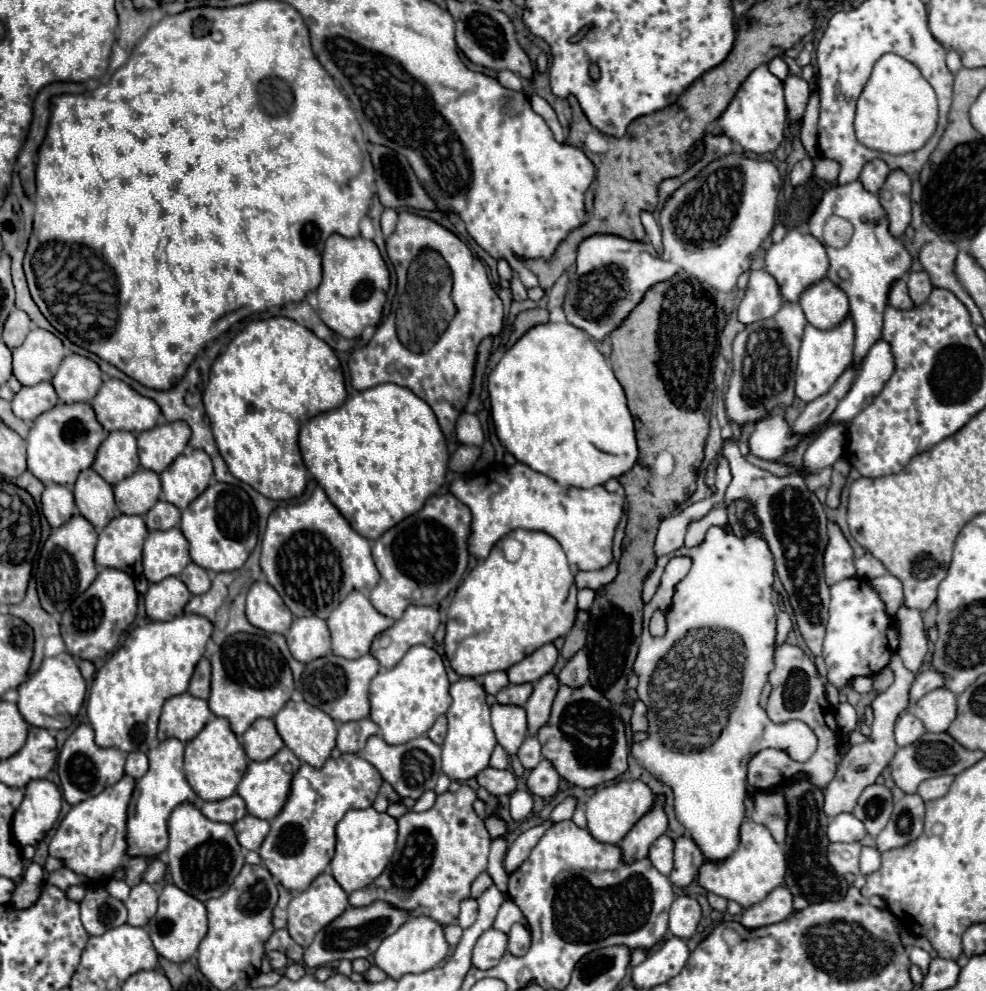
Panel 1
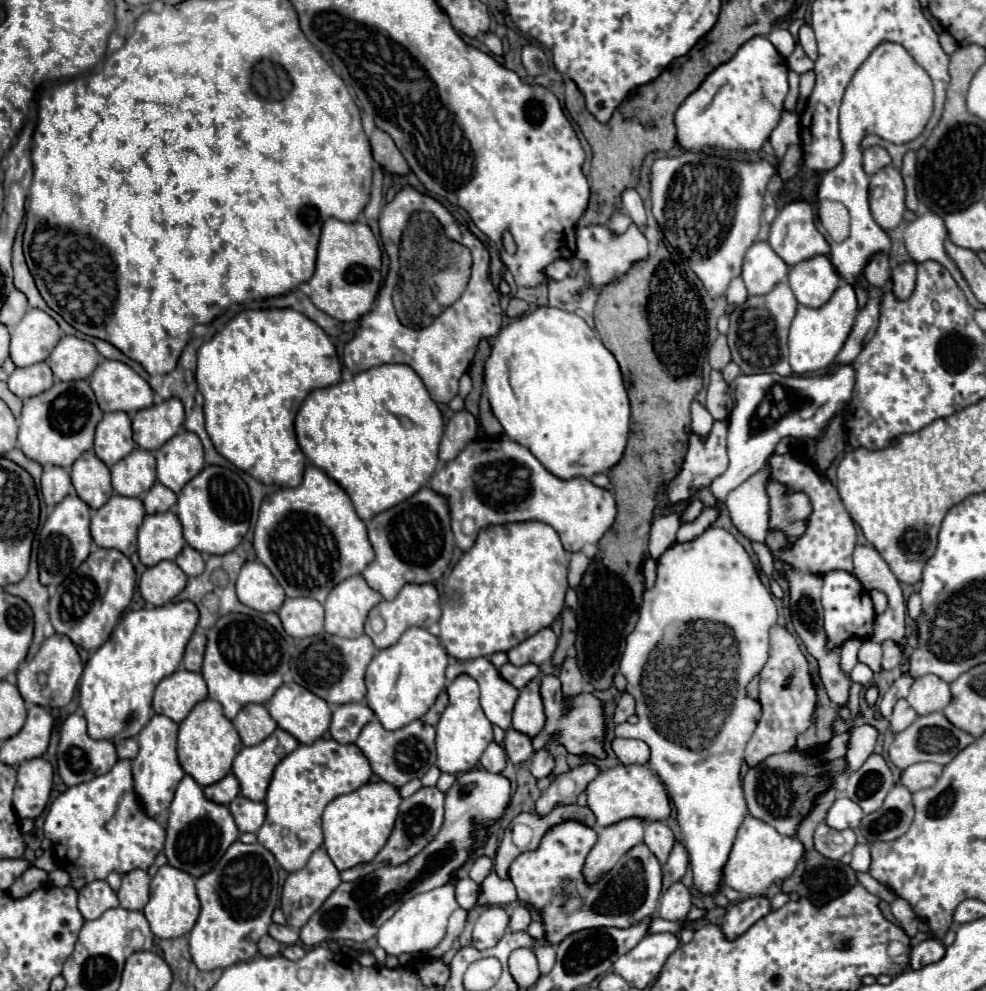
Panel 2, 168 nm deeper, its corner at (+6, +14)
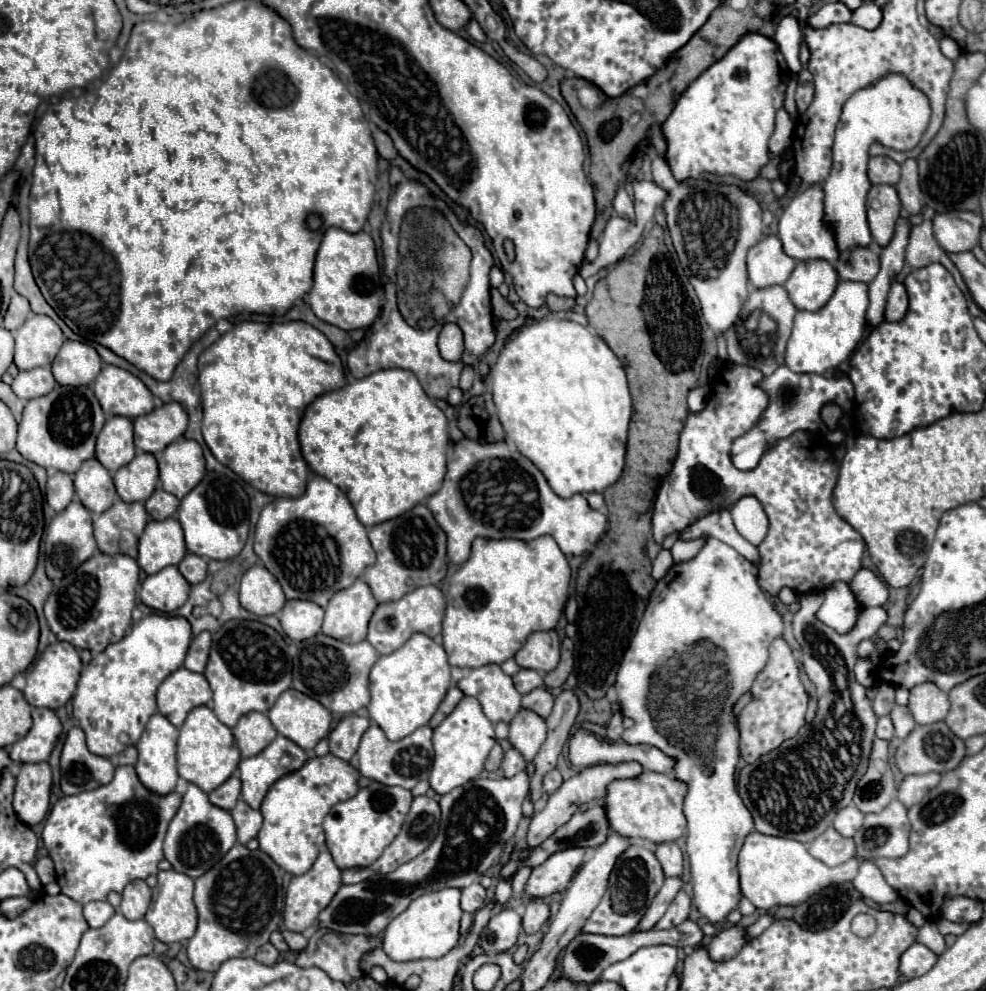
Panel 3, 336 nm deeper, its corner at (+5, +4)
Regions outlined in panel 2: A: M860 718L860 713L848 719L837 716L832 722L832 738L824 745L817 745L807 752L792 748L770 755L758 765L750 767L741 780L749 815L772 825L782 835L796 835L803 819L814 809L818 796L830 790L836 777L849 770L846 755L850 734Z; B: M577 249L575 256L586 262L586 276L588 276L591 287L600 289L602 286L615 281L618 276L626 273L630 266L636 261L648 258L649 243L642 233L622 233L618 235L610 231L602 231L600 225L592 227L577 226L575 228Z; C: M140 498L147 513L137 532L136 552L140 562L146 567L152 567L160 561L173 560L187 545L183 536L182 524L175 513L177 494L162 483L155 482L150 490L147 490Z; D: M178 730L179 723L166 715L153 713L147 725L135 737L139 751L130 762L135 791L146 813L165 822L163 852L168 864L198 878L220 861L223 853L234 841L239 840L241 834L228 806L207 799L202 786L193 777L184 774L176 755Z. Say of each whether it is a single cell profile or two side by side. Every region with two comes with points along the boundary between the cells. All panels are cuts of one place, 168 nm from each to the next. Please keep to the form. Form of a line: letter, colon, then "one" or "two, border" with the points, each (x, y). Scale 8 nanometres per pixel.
A: one
B: one
C: two, border (174, 510), (170, 509), (147, 514)
D: two, border (184, 774), (178, 782), (169, 804), (165, 822)

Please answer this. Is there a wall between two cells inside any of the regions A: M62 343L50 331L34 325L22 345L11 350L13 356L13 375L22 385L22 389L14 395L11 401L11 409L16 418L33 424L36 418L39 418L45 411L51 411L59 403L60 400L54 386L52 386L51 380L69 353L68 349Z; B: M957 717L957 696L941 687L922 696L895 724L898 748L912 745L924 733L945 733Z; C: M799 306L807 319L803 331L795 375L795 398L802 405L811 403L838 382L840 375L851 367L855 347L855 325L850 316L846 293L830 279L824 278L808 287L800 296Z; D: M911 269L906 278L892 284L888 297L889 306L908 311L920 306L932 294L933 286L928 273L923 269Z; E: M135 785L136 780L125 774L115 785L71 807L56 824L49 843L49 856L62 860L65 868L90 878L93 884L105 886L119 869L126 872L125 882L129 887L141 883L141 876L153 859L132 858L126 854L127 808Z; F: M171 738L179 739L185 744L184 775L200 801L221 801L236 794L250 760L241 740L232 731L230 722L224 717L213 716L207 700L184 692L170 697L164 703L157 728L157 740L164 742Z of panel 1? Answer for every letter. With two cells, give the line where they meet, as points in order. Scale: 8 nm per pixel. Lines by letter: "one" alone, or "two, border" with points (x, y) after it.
A: two, border (50, 382), (43, 381), (22, 386)
B: two, border (910, 710), (920, 721), (927, 731)
C: two, border (849, 315), (832, 328), (821, 329), (807, 324)
D: two, border (906, 278), (909, 296), (916, 306)
E: one
F: two, border (212, 715), (201, 729), (184, 743)

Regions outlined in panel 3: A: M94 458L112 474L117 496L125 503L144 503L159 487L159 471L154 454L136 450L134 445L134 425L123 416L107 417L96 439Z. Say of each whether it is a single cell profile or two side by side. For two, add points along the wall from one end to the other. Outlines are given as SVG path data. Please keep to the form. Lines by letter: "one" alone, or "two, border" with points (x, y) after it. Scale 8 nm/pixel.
A: two, border (137, 451), (128, 462), (120, 466), (112, 474)

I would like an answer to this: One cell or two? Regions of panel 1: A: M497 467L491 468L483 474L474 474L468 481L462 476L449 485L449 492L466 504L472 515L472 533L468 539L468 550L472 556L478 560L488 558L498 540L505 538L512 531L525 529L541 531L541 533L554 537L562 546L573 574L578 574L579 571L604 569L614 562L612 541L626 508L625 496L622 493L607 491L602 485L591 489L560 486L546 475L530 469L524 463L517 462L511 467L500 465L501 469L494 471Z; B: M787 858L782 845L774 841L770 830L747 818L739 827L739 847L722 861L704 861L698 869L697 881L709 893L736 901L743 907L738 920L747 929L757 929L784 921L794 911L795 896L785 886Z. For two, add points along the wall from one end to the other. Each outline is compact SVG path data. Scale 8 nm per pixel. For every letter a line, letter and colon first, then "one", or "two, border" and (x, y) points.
A: one
B: two, border (784, 884), (776, 886), (761, 900), (747, 906), (743, 910)

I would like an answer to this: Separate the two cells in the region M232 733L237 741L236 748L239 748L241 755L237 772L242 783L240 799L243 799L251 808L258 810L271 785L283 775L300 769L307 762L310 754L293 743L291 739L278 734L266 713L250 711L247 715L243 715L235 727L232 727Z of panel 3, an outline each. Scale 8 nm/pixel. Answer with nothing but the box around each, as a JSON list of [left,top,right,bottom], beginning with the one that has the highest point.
[[232,711,278,758],[237,734,309,809]]

